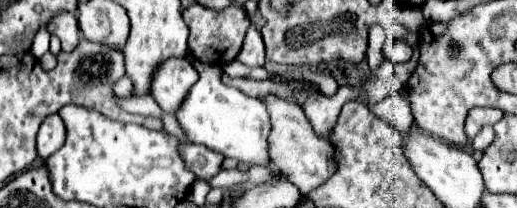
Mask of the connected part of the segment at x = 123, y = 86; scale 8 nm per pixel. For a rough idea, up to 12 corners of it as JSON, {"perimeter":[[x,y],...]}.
{"perimeter":[[129,77],[115,81],[115,95],[133,97]]}

